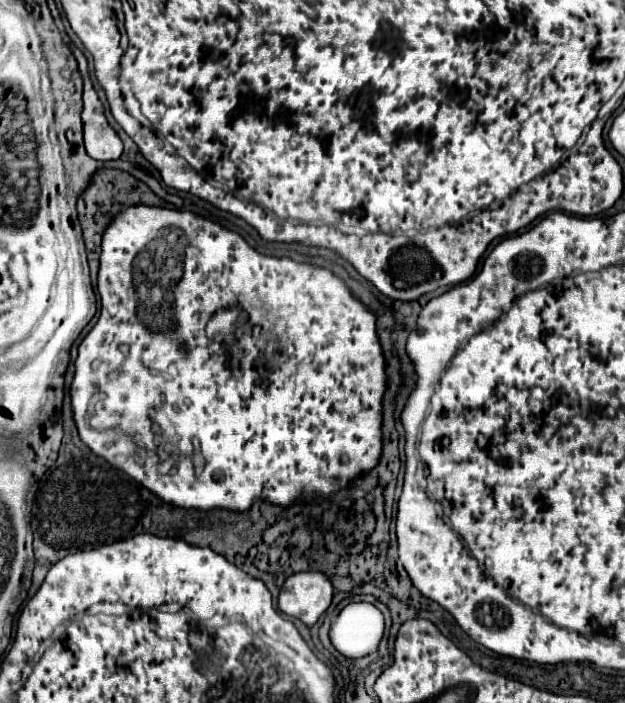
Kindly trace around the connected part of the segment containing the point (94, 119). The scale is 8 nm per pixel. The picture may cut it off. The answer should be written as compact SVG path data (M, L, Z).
M87 74L83 102L83 134L87 154L95 160L117 160L123 154L123 142L117 132L107 124L103 104L99 102L97 92Z

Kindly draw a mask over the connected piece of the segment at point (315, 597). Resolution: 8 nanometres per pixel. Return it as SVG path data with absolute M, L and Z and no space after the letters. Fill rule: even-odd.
M297 572L289 576L279 594L279 608L313 626L331 606L333 584L323 572Z

